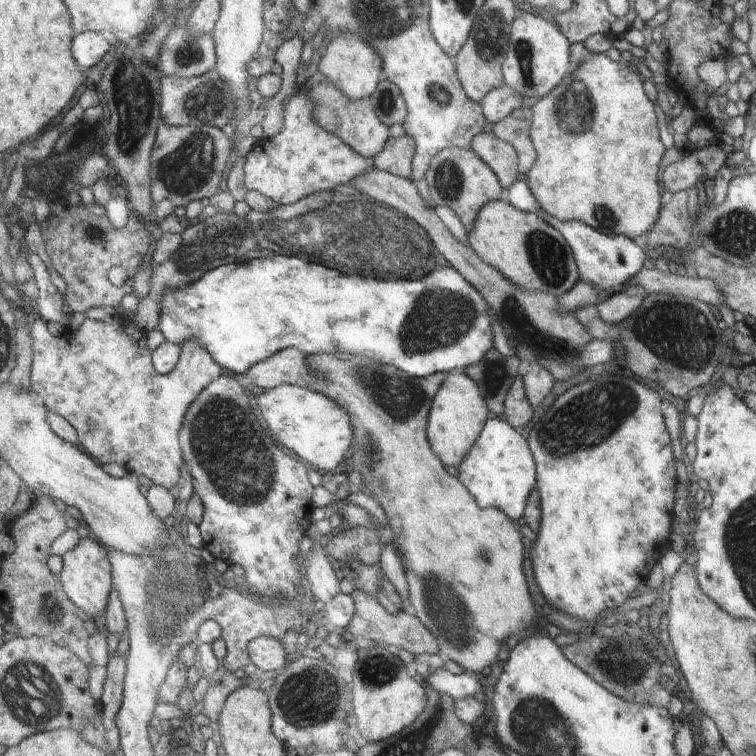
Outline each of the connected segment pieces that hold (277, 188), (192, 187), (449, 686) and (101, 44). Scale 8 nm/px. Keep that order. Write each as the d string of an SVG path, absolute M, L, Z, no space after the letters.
M297 90L294 95L288 96L283 106L282 129L275 138L258 140L246 157L243 168L244 185L246 185L247 191L258 191L280 205L290 205L319 191L354 192L356 190L352 186L352 182L371 170L374 167L374 161L359 156L338 136L320 126L316 122L314 110L314 102L312 102L308 90L305 93Z
M164 122L159 127L157 142L152 154L152 195L155 203L170 200L177 208L188 207L192 201L210 199L219 192L220 182L225 178L224 170L232 152L233 138L221 129L202 125L196 127L169 126Z
M444 668L426 679L425 682L435 690L450 696L453 700L459 700L467 697L479 697L482 686L480 686L478 680L480 680L480 677L474 673L464 672L456 675Z
M97 31L78 34L73 46L76 61L83 70L96 66L112 48L109 40Z

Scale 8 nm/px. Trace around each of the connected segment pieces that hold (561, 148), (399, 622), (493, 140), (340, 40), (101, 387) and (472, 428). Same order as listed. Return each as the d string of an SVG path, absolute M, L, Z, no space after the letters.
M592 53L572 72L571 76L564 78L556 88L548 92L547 96L539 99L532 106L530 138L538 154L538 160L527 173L528 180L526 182L544 213L562 221L574 220L585 223L590 225L592 229L607 235L630 237L632 241L634 241L634 238L642 236L645 232L651 231L659 219L660 208L663 206L663 189L665 187L660 164L663 162L664 154L669 149L664 145L663 137L660 133L663 123L662 112L657 104L652 104L652 96L648 96L648 88L644 88L644 82L642 72L637 71L633 63L625 63L622 60L616 62L616 60L612 60L612 56L606 56L604 53Z
M358 591L352 594L355 604L355 616L342 630L351 639L366 638L372 640L376 645L384 645L393 649L404 649L413 655L429 653L432 655L439 654L437 636L434 637L426 628L416 619L415 615L407 614L405 611L399 611L397 614L389 614L374 597L364 595Z
M482 132L472 140L470 149L492 168L504 190L517 180L519 161L510 144L499 140L493 133Z
M345 31L340 32L323 52L318 64L318 71L326 76L327 81L332 82L350 101L368 99L377 88L382 74L382 57L378 50L362 37L353 36Z
M35 315L35 320L30 326L31 338L33 339L33 372L32 372L32 390L40 396L44 401L44 404L50 409L53 409L58 415L64 416L79 433L81 439L81 448L89 453L94 459L96 459L102 466L107 463L117 463L126 466L128 470L137 473L138 475L145 475L148 479L151 479L155 485L163 485L166 489L170 489L170 486L178 483L180 480L180 470L183 466L183 454L180 446L180 432L184 428L184 420L190 406L200 393L204 392L205 388L208 388L212 382L219 379L222 374L222 368L220 364L214 360L208 350L203 348L196 340L189 339L186 343L180 344L180 357L176 367L170 372L164 375L158 372L155 368L153 352L146 345L147 334L145 332L138 332L138 329L134 328L132 323L129 323L117 317L114 322L99 322L98 320L92 320L89 317L78 324L77 330L74 332L72 338L64 338L64 336L54 336L50 330L48 330L48 322L38 315Z
M462 370L448 374L431 405L427 440L443 465L459 467L479 441L488 419L488 410L477 385Z

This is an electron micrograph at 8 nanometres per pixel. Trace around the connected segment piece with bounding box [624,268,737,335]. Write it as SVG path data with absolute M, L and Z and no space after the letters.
M642 268L628 284L624 284L624 290L633 287L641 289L645 295L651 293L667 293L693 300L702 300L705 304L712 304L721 315L721 320L726 324L727 331L732 335L736 332L737 324L733 320L733 311L723 302L723 293L717 283L708 278L679 276L678 274L666 274L666 272L652 268Z

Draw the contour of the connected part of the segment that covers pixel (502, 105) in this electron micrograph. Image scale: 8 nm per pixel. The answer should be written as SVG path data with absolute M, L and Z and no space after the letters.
M507 85L490 90L481 101L482 113L488 123L496 123L521 106L522 97Z

